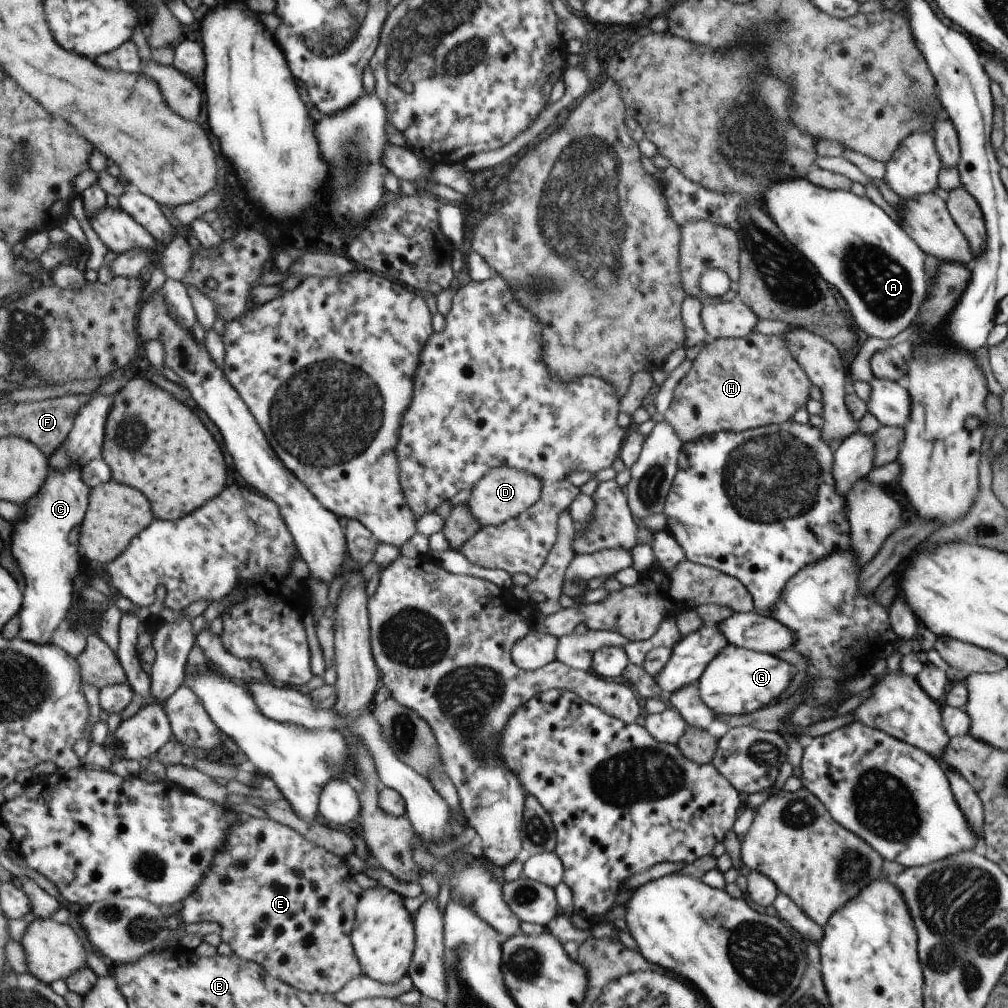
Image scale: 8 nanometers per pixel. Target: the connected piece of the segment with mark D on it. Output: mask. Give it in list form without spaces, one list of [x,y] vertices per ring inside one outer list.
[[[499,466],[488,470],[475,485],[472,486],[466,504],[473,518],[477,518],[480,526],[497,526],[524,513],[531,505],[535,505],[540,498],[543,484],[533,474],[523,470],[515,470],[509,466]]]

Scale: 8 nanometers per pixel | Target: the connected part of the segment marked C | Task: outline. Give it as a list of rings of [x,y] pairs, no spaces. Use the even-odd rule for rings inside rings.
[[[49,462],[49,476],[43,490],[22,506],[22,510],[27,508],[27,516],[15,526],[13,552],[27,578],[25,610],[19,614],[19,636],[23,640],[51,644],[53,632],[63,625],[61,622],[73,602],[73,588],[79,586],[75,580],[79,574],[85,574],[81,570],[81,564],[87,564],[81,551],[81,526],[85,524],[91,496],[92,489],[83,480],[83,467],[75,464],[75,468],[61,472],[51,468]]]

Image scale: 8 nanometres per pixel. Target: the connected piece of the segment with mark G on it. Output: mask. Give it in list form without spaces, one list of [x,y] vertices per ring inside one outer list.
[[[727,645],[696,680],[699,698],[714,714],[744,715],[775,704],[795,676],[796,670],[769,653]]]

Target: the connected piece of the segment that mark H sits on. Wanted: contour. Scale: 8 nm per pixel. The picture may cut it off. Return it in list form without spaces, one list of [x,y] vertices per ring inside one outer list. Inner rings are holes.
[[[753,332],[741,338],[719,337],[711,343],[704,343],[699,354],[691,359],[690,369],[673,388],[670,403],[662,415],[681,442],[693,442],[699,436],[721,431],[739,432],[781,424],[791,421],[797,409],[805,408],[811,388],[811,381],[807,377],[800,363],[789,352],[783,333],[762,335]]]

